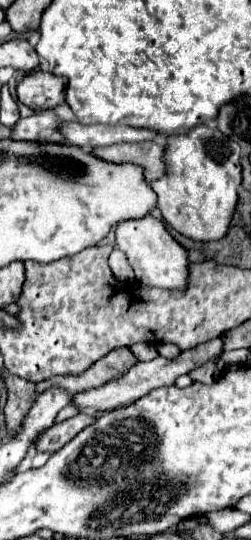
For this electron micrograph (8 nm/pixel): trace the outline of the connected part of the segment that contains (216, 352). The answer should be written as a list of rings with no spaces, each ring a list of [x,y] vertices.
[[[214,338],[210,342],[204,342],[204,344],[196,346],[196,348],[190,348],[190,350],[180,352],[180,356],[174,358],[174,360],[168,360],[168,358],[160,358],[158,356],[158,358],[154,358],[150,362],[138,362],[120,380],[114,380],[114,382],[108,382],[108,384],[100,386],[100,388],[92,388],[92,390],[86,390],[86,392],[76,394],[74,396],[74,402],[80,408],[84,408],[84,410],[88,410],[88,408],[90,410],[114,410],[114,408],[120,408],[120,406],[128,406],[130,402],[136,402],[144,394],[148,394],[150,390],[160,388],[160,386],[170,386],[170,384],[174,384],[174,380],[178,376],[192,372],[194,368],[210,362],[212,358],[218,358],[222,354],[222,350],[224,350],[222,338]]]

